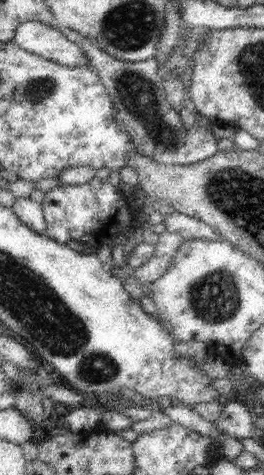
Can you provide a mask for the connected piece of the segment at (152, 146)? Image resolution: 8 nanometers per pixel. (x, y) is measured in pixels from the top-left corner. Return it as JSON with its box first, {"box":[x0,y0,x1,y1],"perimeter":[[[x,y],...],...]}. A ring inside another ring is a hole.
{"box":[64,29,219,165],"perimeter":[[[64,29],[64,36],[76,43],[82,52],[86,55],[90,67],[99,74],[105,91],[112,100],[115,107],[115,113],[119,124],[125,128],[129,134],[131,141],[136,145],[138,151],[147,157],[152,157],[155,161],[163,165],[191,165],[213,157],[219,150],[217,146],[218,140],[211,134],[209,130],[203,130],[198,124],[190,129],[186,129],[181,123],[181,112],[173,109],[165,98],[165,88],[162,77],[158,74],[159,67],[155,58],[141,61],[125,61],[117,59],[112,54],[107,54],[100,47],[97,47],[93,40],[83,37],[77,31]]]}

